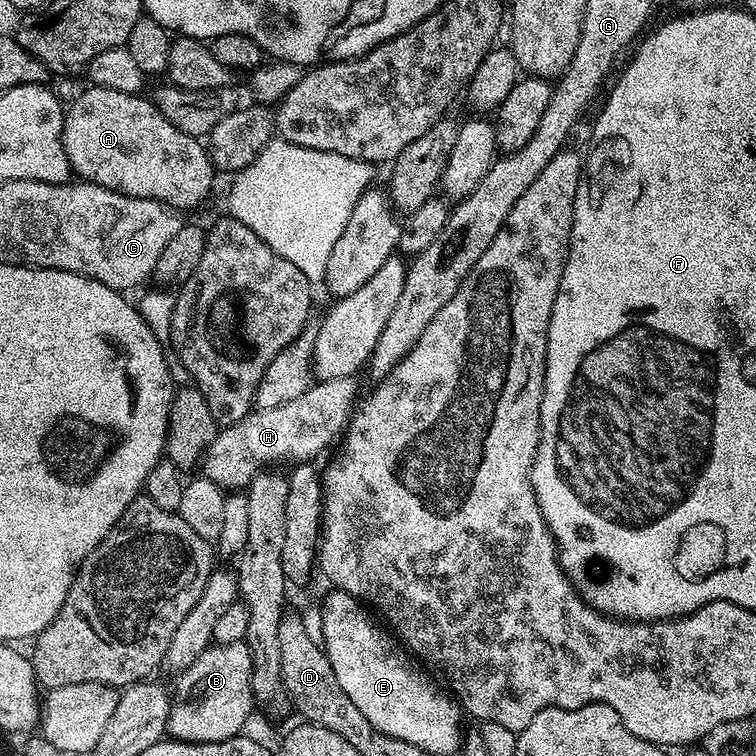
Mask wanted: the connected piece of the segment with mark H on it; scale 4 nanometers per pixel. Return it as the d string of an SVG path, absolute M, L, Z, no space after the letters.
M347 376L341 380L316 382L304 394L274 409L253 410L237 424L221 427L212 445L204 452L203 475L223 490L244 490L261 470L280 466L283 460L312 462L345 431L357 407L359 379Z

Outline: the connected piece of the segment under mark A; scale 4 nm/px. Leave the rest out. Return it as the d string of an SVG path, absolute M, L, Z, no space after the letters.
M88 86L72 105L69 103L62 134L69 169L75 175L77 172L81 181L106 186L106 190L114 190L123 196L162 200L177 210L194 208L212 192L214 169L207 147L197 137L182 134L178 126L171 124L158 111L151 99L144 98L140 94L131 96L122 90Z

